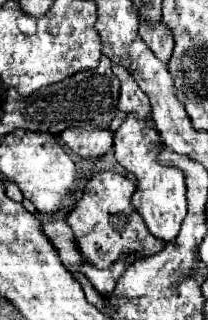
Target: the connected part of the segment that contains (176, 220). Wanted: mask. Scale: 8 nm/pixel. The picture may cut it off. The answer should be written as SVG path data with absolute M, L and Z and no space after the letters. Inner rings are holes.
M130 112L122 126L114 132L114 156L118 164L136 176L136 192L132 196L134 208L140 212L154 236L162 238L164 242L174 242L180 222L186 216L186 178L182 170L158 162L160 150L160 132L148 118L138 118L134 112Z

